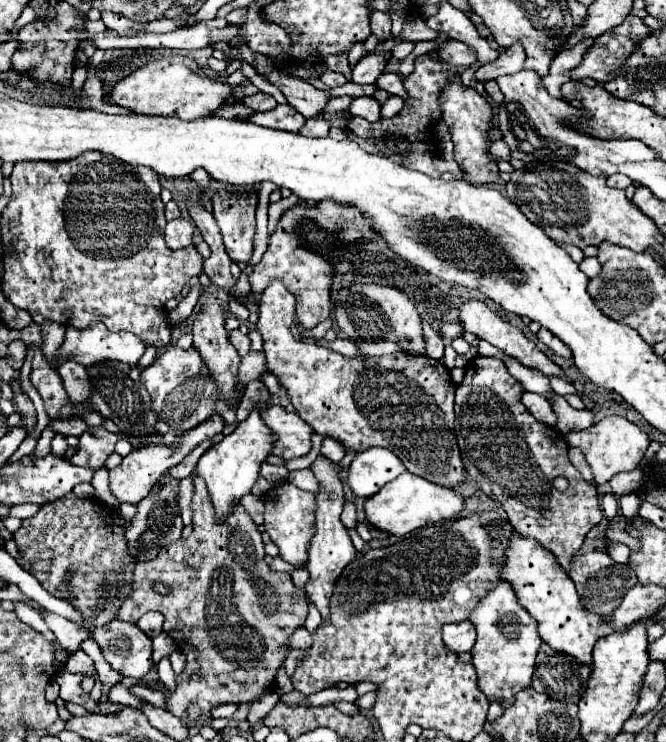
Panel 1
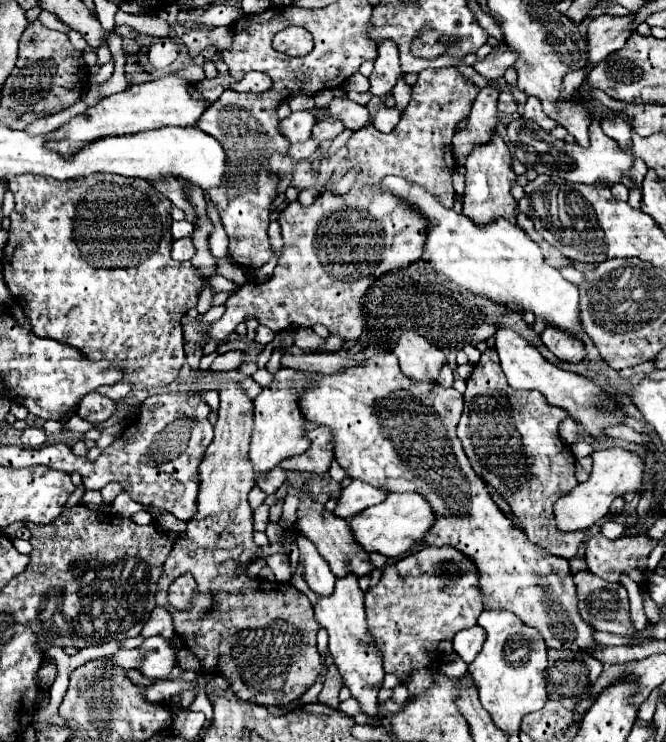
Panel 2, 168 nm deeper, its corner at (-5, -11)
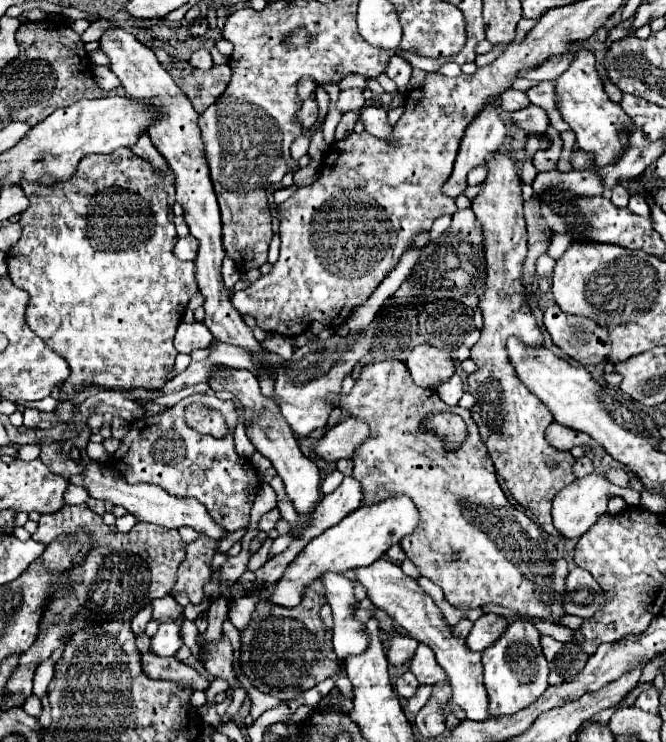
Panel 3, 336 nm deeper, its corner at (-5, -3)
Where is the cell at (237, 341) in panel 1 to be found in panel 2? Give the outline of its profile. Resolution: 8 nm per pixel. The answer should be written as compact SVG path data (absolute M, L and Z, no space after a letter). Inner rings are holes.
M227 351L217 355L217 359L211 365L211 371L229 371L229 369L237 369L243 361L247 359L247 355L243 351Z

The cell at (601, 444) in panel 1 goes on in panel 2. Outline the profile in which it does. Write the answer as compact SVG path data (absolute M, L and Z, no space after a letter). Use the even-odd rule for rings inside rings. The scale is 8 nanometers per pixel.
M607 447L601 451L593 451L591 459L593 459L593 471L587 483L579 483L569 495L561 497L561 501L555 503L555 519L561 531L589 529L607 513L615 497L625 495L625 493L641 495L643 471L645 471L645 463L641 455L621 449L621 447Z

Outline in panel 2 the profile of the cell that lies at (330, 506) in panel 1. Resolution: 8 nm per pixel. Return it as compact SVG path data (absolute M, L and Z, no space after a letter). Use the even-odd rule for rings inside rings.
M349 573L345 577L337 577L335 589L331 595L319 597L313 605L317 623L327 629L329 633L329 653L345 681L345 685L351 689L351 695L361 703L363 713L367 713L373 719L379 719L377 709L377 693L379 685L383 681L383 667L381 667L381 655L377 655L375 647L371 645L371 637L367 635L367 621L365 621L365 609L363 609L363 591L357 585L357 575Z

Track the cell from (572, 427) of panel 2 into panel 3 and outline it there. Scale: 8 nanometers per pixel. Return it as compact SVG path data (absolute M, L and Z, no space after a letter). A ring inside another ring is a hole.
M553 421L549 427L547 427L547 441L553 445L553 447L559 447L563 451L571 451L573 447L577 445L587 445L591 449L591 453L597 457L597 459L603 459L605 455L605 449L593 441L587 433L581 433L581 431L575 431L575 429L569 429L565 425L559 425L557 421Z

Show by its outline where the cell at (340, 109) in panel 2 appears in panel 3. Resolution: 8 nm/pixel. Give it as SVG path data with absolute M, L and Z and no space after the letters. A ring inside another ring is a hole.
M367 107L359 117L367 129L377 139L393 139L393 125L387 119L387 111L383 107Z

